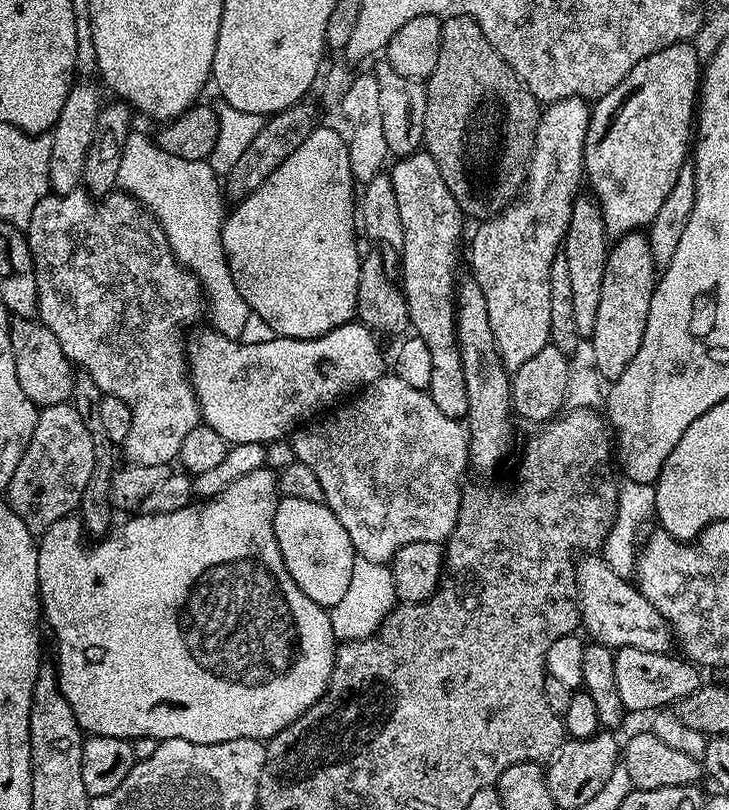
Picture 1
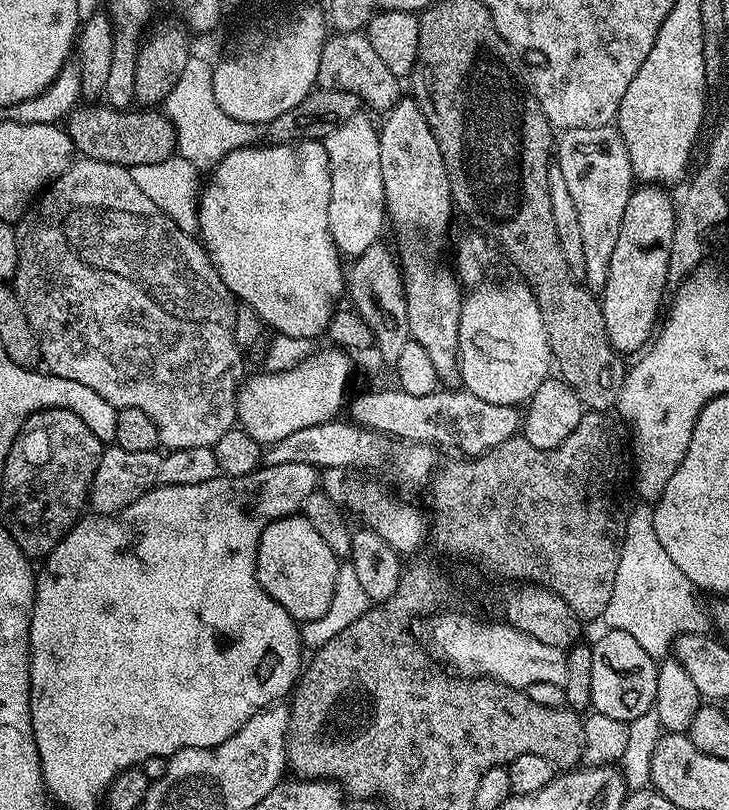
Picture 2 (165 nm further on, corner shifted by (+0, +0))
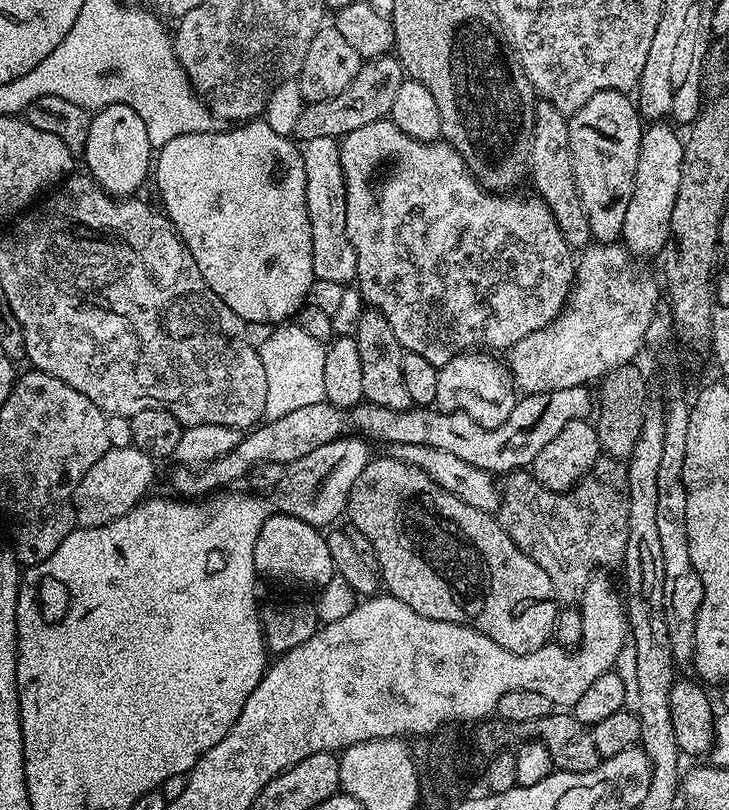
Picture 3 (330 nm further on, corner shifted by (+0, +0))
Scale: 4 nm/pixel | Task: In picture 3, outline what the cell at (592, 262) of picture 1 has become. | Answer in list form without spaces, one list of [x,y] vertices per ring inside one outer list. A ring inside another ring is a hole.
[[[612,88],[594,94],[586,106],[571,113],[568,133],[572,169],[586,218],[590,222],[593,241],[611,244],[621,239],[626,206],[630,206],[630,194],[634,194],[634,178],[644,129],[639,107],[633,97],[626,92],[615,92]]]

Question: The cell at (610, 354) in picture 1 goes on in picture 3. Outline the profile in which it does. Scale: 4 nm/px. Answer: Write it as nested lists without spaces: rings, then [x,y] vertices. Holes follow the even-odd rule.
[[[652,122],[642,134],[638,166],[634,178],[634,194],[630,194],[630,206],[626,206],[626,222],[622,222],[623,247],[633,257],[663,253],[670,234],[670,214],[674,214],[674,202],[678,199],[678,182],[682,182],[682,158],[684,140],[668,122]]]

